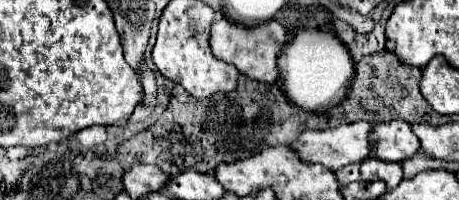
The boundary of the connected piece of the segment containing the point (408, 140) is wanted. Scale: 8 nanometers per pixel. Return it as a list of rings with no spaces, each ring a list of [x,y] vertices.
[[[403,120],[375,122],[371,128],[371,144],[375,144],[375,158],[385,162],[403,162],[419,150],[419,140],[411,132],[411,124]]]

